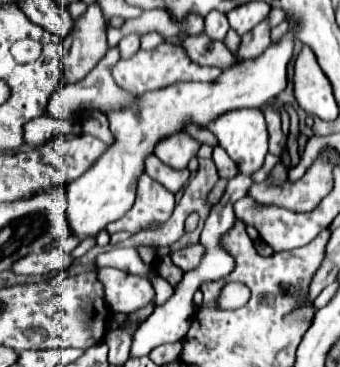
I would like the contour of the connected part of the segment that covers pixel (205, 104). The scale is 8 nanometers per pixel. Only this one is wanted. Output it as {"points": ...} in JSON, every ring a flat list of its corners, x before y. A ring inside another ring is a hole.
{"points":[[289,29,287,35,279,43,269,45,269,49,261,57,239,61,235,67,221,73,217,81,177,83,165,89,147,91,137,97,135,107,117,113,107,113,109,129,115,141,93,163,89,171,85,171,77,181,65,185,67,217,77,237,55,239,51,245,45,247,45,250,57,247,71,255,71,251,80,244,85,235,97,235,107,223,121,219,121,215,127,213,127,209,135,201,137,181,141,173,145,173,145,157,149,157,149,153,155,151,155,145,161,139,175,133,183,133,189,125,205,129,209,121,215,121,217,117,221,117,221,113,229,113,241,107,261,107,269,99,277,97,287,87,287,63,291,59,293,41,295,31],[71,239,75,239,77,243]]}

